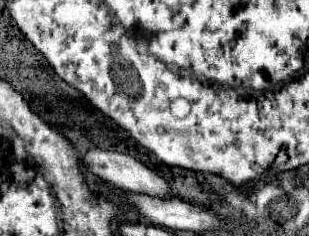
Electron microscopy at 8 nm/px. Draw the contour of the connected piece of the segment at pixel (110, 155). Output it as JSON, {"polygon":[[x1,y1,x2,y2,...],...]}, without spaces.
{"polygon":[[89,149,83,157,83,163,101,179,109,181,111,185,135,191,159,199,173,197,169,183,145,167,131,155,117,153,117,151,103,151,103,149]]}

